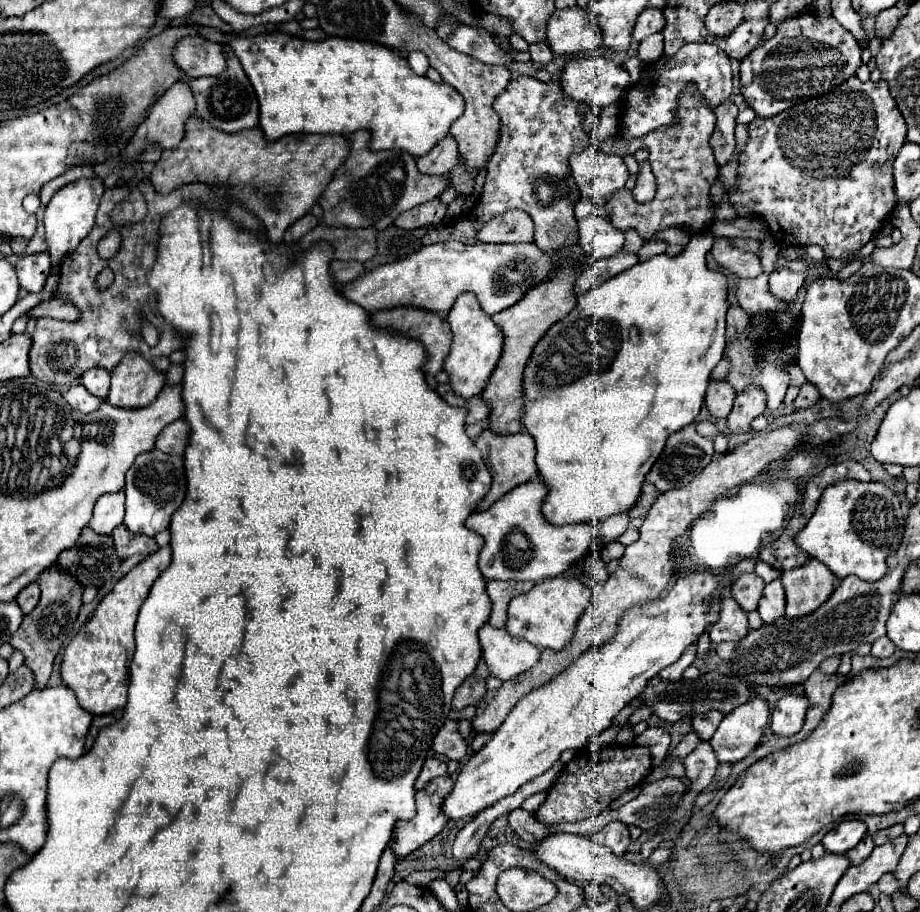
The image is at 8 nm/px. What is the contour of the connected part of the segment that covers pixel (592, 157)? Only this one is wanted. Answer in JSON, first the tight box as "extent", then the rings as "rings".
{"extent":[569,146,629,202],"rings":[[[589,146],[569,158],[571,174],[581,188],[581,195],[593,202],[601,198],[611,198],[621,190],[629,178],[629,170],[619,156],[601,154],[597,146]]]}

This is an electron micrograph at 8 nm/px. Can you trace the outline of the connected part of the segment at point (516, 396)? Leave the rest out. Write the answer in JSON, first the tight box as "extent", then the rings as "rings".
{"extent":[481,244,583,434],"rings":[[[579,244],[559,248],[559,250],[555,250],[555,270],[553,270],[553,274],[547,280],[539,282],[537,288],[529,288],[517,304],[513,304],[511,308],[493,316],[495,324],[499,324],[501,330],[505,332],[505,348],[503,348],[501,360],[495,368],[495,372],[489,378],[487,388],[481,394],[493,406],[493,410],[491,410],[491,420],[493,422],[489,424],[489,428],[493,432],[499,432],[499,434],[523,432],[521,412],[523,412],[523,406],[525,406],[525,400],[523,400],[523,394],[525,394],[523,392],[525,364],[529,362],[531,350],[541,340],[541,334],[545,334],[547,328],[551,328],[553,322],[563,320],[577,306],[577,296],[573,292],[573,286],[575,286],[577,276],[581,276],[581,274],[583,274],[583,254],[581,254]]]}

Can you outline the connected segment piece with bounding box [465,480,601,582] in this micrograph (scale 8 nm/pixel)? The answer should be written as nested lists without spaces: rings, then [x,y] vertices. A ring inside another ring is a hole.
[[[533,480],[527,484],[521,484],[507,492],[501,500],[497,500],[489,510],[485,512],[473,512],[465,526],[475,530],[485,538],[485,546],[479,554],[479,570],[487,580],[531,580],[541,582],[545,578],[555,578],[567,572],[571,566],[575,566],[583,556],[591,552],[591,546],[601,544],[601,538],[597,536],[595,524],[565,524],[561,528],[551,526],[545,516],[541,516],[541,504],[545,500],[545,482]],[[515,528],[521,528],[531,544],[531,558],[523,568],[509,568],[505,564],[505,540],[507,534]]]

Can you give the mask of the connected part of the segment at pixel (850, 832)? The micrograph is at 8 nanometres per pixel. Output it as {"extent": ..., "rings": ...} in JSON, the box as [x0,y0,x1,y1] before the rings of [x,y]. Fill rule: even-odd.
{"extent":[823,820,867,854],"rings":[[[847,820],[841,822],[837,828],[829,830],[823,836],[823,846],[827,852],[845,854],[847,850],[855,848],[867,836],[867,826],[861,820]]]}

